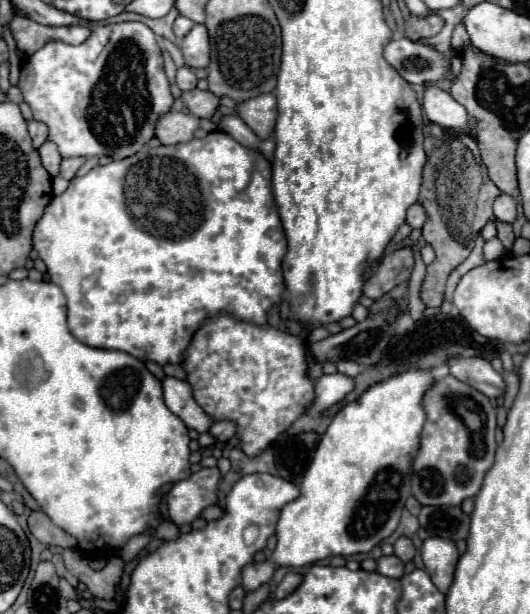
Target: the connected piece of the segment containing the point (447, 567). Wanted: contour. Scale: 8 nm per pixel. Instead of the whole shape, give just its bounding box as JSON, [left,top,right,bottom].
[421,536,459,594]

